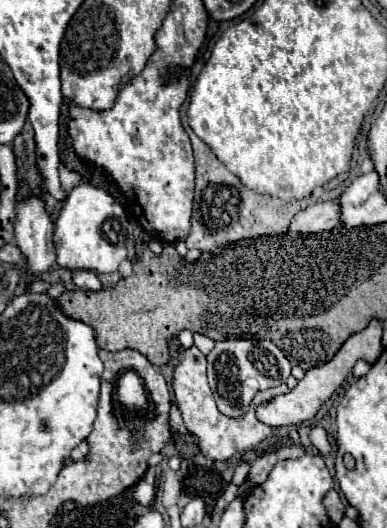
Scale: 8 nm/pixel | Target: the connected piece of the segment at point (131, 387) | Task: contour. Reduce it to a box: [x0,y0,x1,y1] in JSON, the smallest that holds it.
[115,371,147,409]

